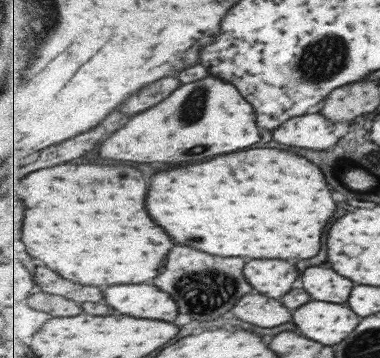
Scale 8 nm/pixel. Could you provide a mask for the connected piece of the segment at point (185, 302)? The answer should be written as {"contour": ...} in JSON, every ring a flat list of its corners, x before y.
{"contour":[[175,246,175,250,171,250,171,258,167,260,165,272,155,278,155,284,179,302,181,314,191,314,197,320,201,320,201,316,203,320,217,320,235,308,245,294,253,292,253,286,243,274,249,260,251,258,221,258,191,246]]}

